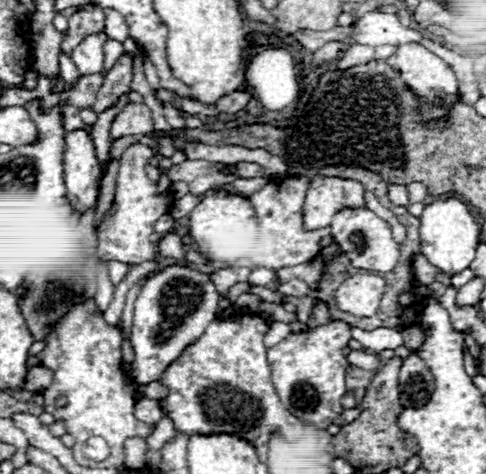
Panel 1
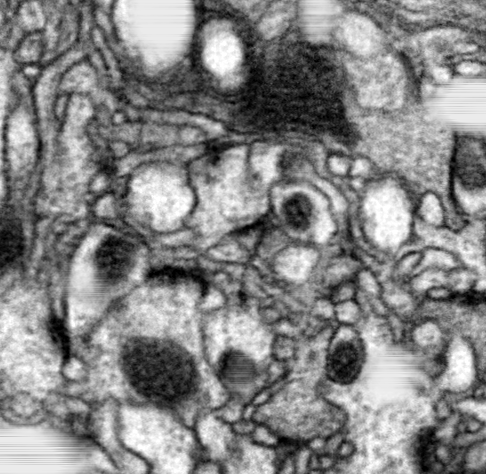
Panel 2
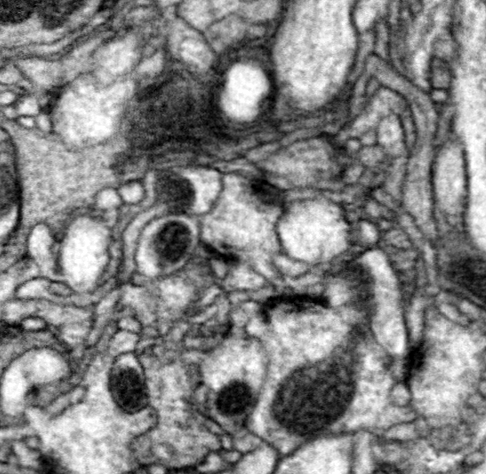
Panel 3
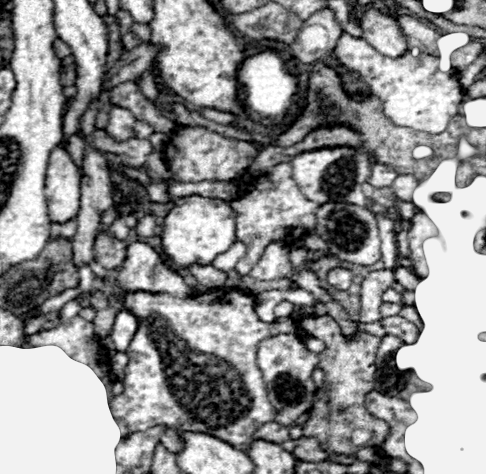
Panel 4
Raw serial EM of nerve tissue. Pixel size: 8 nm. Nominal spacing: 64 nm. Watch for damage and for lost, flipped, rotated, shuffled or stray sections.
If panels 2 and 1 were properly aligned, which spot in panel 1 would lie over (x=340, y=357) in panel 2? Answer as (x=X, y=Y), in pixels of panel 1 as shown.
(x=410, y=384)

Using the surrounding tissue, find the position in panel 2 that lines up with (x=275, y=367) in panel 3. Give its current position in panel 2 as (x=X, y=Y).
(x=197, y=340)

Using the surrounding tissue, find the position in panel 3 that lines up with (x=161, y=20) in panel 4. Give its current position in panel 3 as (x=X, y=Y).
(x=344, y=26)

